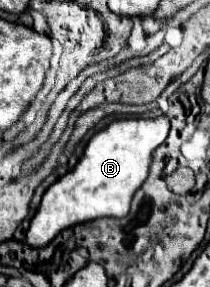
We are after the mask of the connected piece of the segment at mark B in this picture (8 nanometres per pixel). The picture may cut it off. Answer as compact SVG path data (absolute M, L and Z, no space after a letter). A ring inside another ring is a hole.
M166 115L154 119L120 119L92 135L82 159L72 171L46 189L40 209L30 221L26 243L34 249L46 247L60 231L100 217L126 217L130 201L146 181L152 153L168 137L170 121Z

